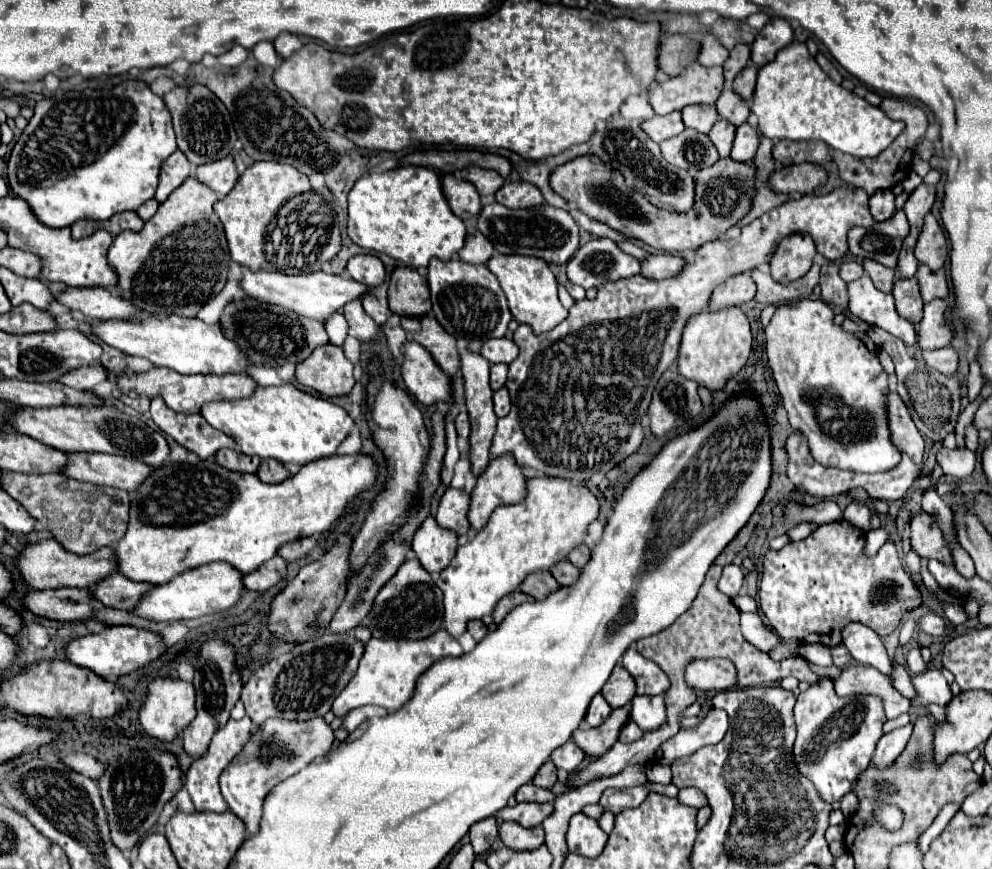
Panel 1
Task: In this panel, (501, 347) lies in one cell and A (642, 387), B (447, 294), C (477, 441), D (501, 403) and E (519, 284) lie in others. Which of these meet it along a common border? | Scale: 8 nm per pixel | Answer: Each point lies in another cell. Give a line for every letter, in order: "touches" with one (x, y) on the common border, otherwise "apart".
A: touches (515, 347)
B: touches (494, 338)
C: touches (483, 358)
D: apart
E: apart

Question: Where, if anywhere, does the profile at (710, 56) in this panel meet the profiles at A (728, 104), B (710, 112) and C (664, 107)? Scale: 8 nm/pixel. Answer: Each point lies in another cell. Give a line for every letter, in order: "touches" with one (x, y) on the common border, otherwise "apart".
A: apart
B: apart
C: touches (708, 66)

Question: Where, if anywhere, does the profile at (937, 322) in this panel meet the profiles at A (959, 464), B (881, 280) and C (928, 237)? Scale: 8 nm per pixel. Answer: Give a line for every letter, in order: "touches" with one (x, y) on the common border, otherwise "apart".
A: apart
B: apart
C: apart

